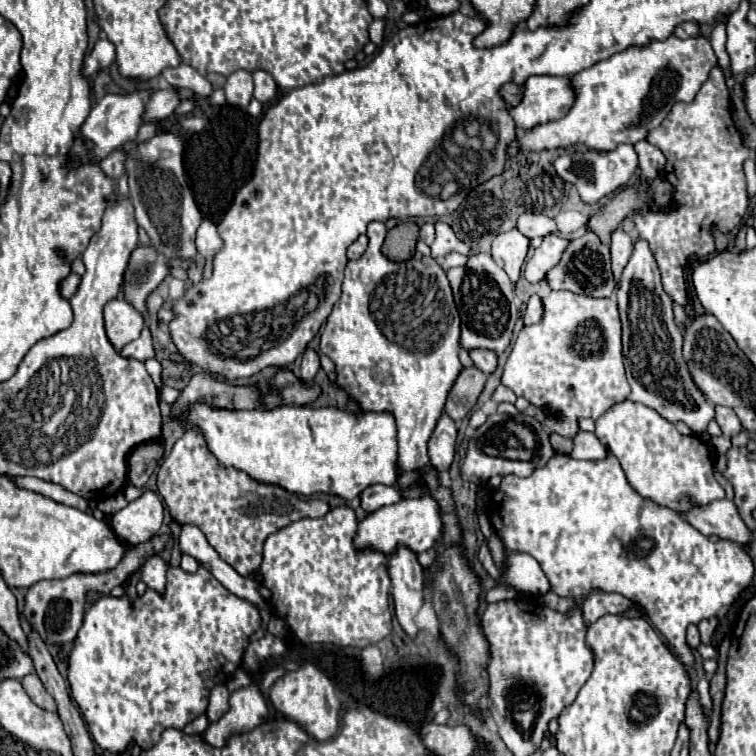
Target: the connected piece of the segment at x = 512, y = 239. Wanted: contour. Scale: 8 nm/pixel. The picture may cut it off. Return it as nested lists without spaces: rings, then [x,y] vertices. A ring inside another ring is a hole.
[[[517,228],[503,232],[493,240],[491,254],[497,260],[497,264],[503,266],[503,270],[507,272],[513,284],[519,278],[519,270],[521,270],[521,264],[525,262],[527,250],[529,250],[529,238],[523,236]]]

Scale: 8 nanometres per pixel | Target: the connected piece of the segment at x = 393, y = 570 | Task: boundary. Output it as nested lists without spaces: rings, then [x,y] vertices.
[[[397,548],[389,558],[389,578],[395,616],[405,634],[415,638],[419,630],[413,618],[423,606],[423,568],[417,564],[415,552],[409,552],[409,548]]]

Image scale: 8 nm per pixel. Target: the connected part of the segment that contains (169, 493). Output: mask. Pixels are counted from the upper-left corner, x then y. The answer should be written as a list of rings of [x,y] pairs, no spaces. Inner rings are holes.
[[[189,428],[163,460],[157,488],[173,520],[201,528],[219,558],[233,566],[241,576],[251,576],[259,570],[263,560],[263,542],[269,534],[301,518],[321,518],[329,510],[323,500],[303,498],[277,486],[259,484],[245,472],[221,468],[195,428]]]

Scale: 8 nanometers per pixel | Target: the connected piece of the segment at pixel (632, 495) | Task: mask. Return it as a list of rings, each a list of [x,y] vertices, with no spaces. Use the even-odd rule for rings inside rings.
[[[555,454],[529,478],[519,478],[513,474],[505,476],[493,500],[491,524],[505,548],[511,552],[531,554],[551,582],[551,590],[575,602],[569,612],[577,610],[595,590],[623,594],[647,612],[651,624],[665,636],[669,650],[685,666],[693,666],[695,662],[693,650],[685,640],[687,626],[699,624],[709,616],[723,618],[753,578],[753,562],[741,544],[729,540],[711,542],[691,524],[683,522],[677,512],[663,508],[653,500],[641,498],[629,486],[625,472],[613,454],[607,454],[607,458],[597,462]]]

